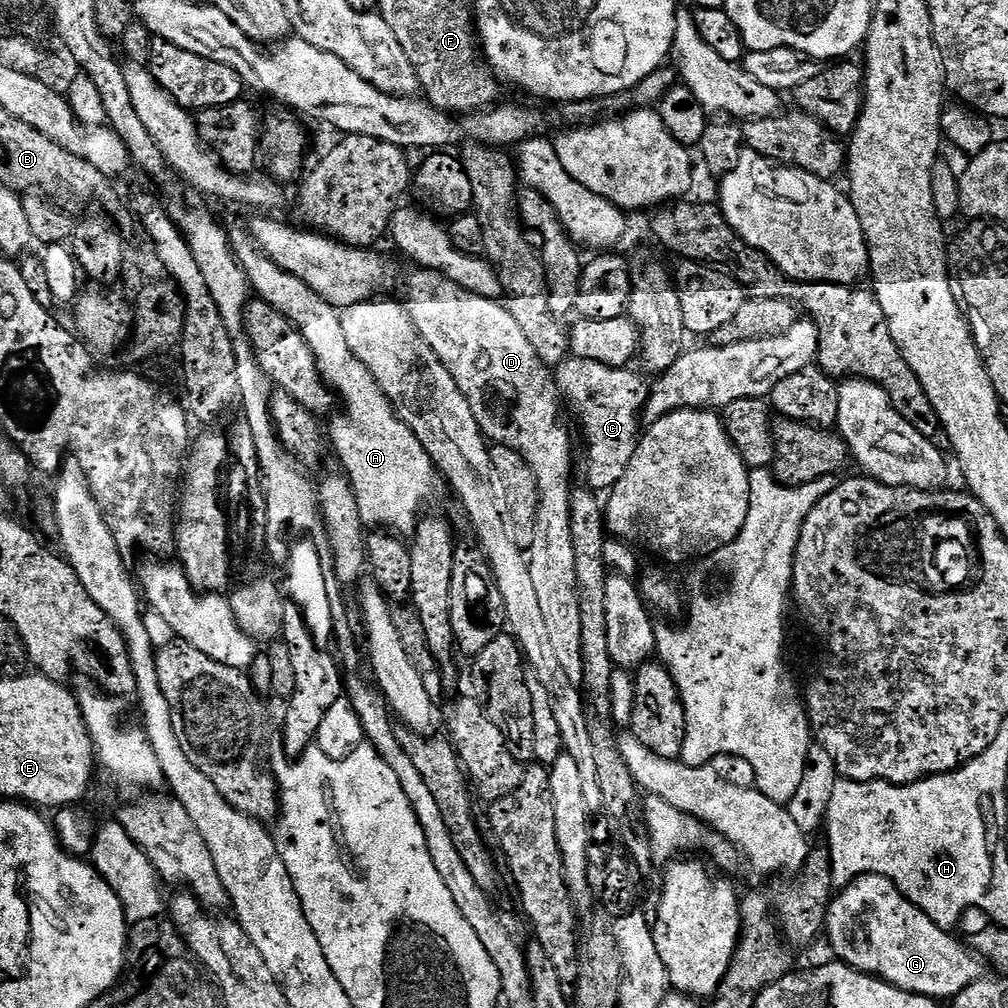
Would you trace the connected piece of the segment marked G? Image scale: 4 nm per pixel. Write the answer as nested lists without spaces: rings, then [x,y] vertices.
[[[858,876],[851,881],[852,885],[845,890],[844,893],[837,895],[835,899],[828,905],[828,916],[826,925],[826,937],[832,943],[832,948],[837,952],[839,959],[843,963],[851,965],[852,968],[859,969],[860,972],[867,972],[870,976],[878,976],[881,980],[887,981],[888,984],[892,984],[895,988],[901,988],[904,992],[910,992],[913,996],[929,996],[930,999],[937,1002],[943,1002],[947,998],[955,998],[962,990],[966,990],[976,980],[981,979],[982,972],[980,972],[980,964],[982,960],[979,955],[967,943],[964,944],[960,940],[955,940],[951,936],[949,929],[945,925],[938,924],[936,921],[931,920],[930,917],[923,912],[923,910],[917,906],[913,900],[909,900],[905,896],[904,891],[900,889],[899,884],[885,876]]]

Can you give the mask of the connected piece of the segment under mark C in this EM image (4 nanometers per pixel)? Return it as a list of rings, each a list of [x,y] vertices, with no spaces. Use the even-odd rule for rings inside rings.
[[[583,358],[584,360],[568,360],[565,362],[561,368],[558,368],[558,381],[559,386],[562,389],[563,395],[566,397],[567,403],[568,400],[573,404],[576,408],[581,408],[582,411],[588,415],[588,444],[592,447],[592,469],[589,470],[588,476],[592,479],[591,487],[593,489],[596,488],[612,488],[616,484],[620,483],[623,479],[623,482],[627,479],[629,475],[630,468],[628,470],[628,465],[631,464],[635,454],[636,454],[636,442],[638,440],[638,420],[640,418],[640,414],[646,404],[649,403],[650,400],[650,384],[647,382],[636,372],[632,371],[632,368],[614,368],[610,366],[606,366],[604,363],[598,363],[597,360],[593,360],[591,358]]]

